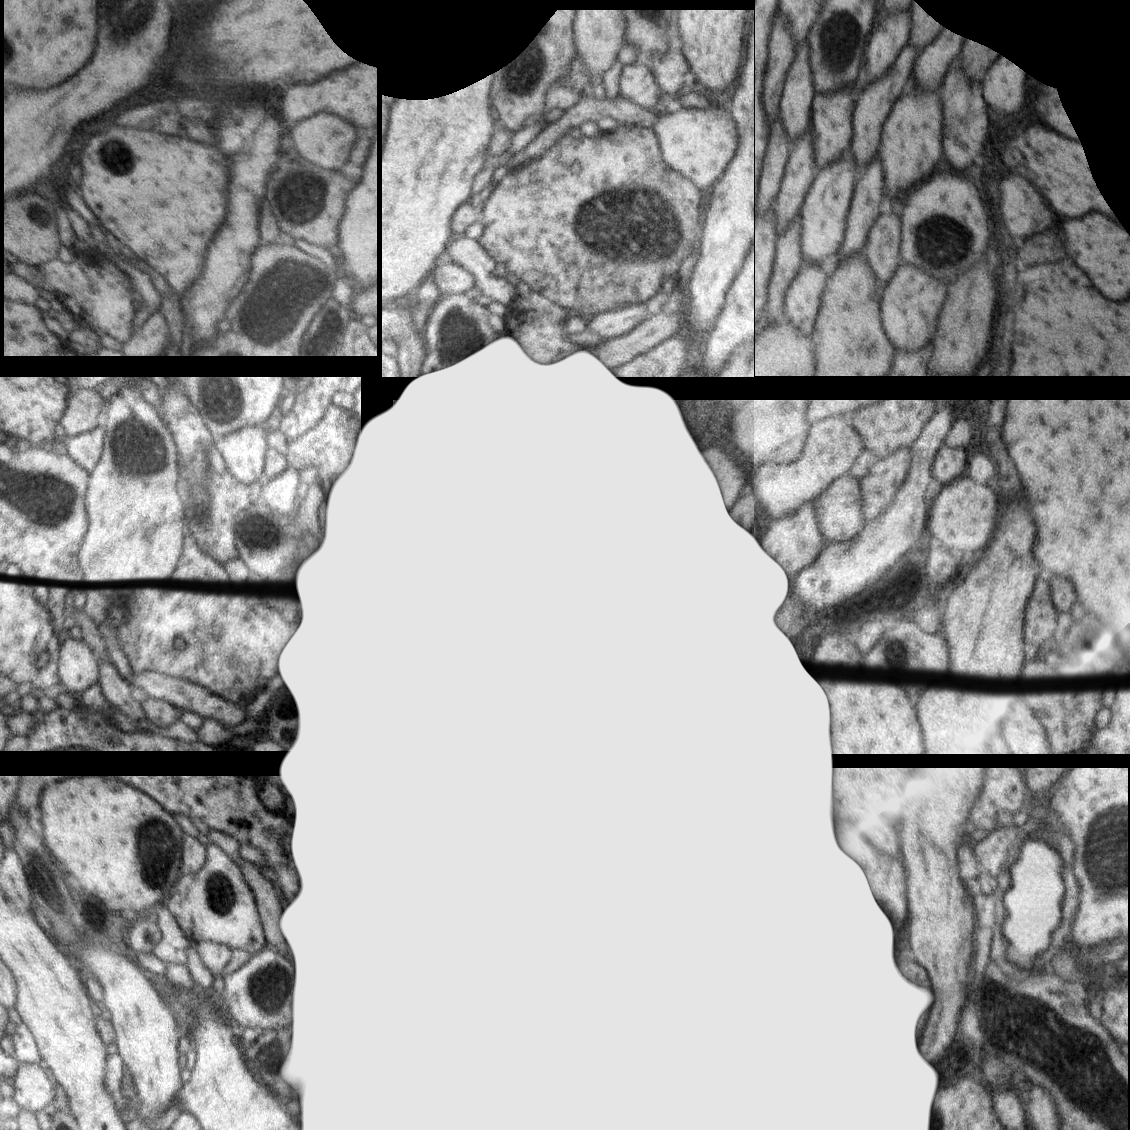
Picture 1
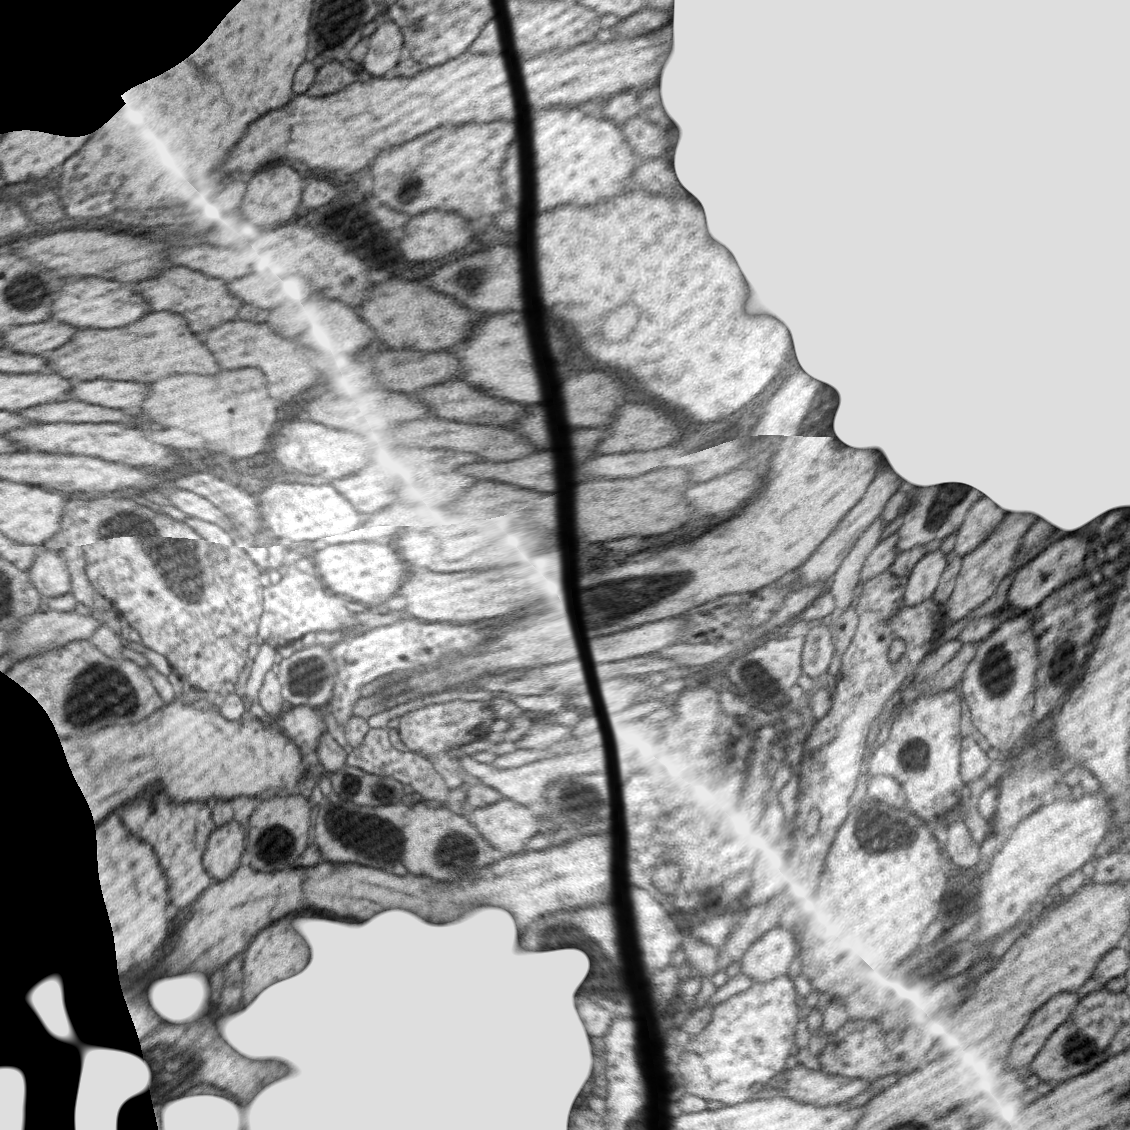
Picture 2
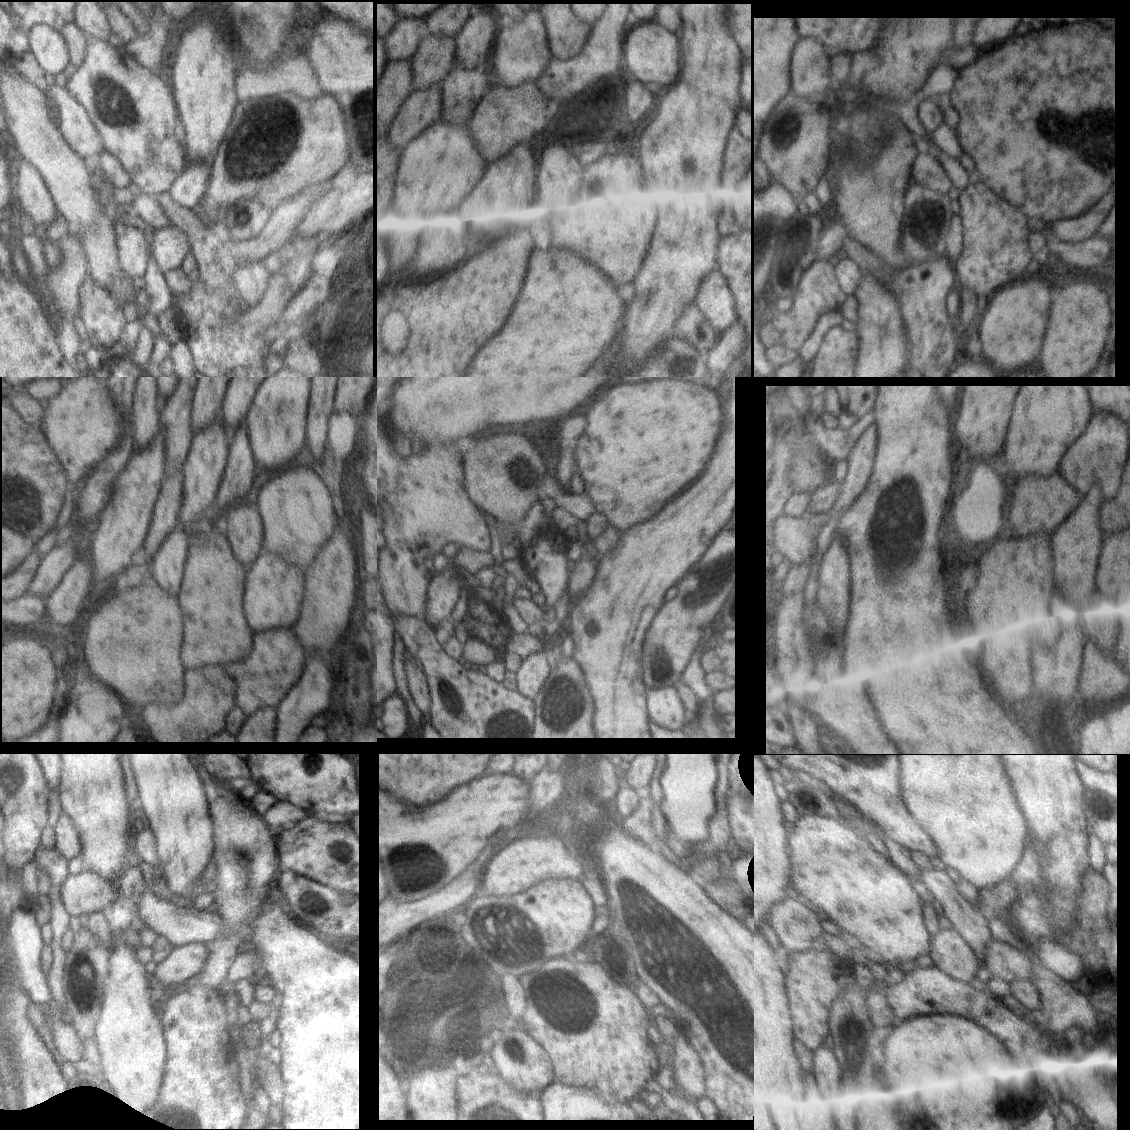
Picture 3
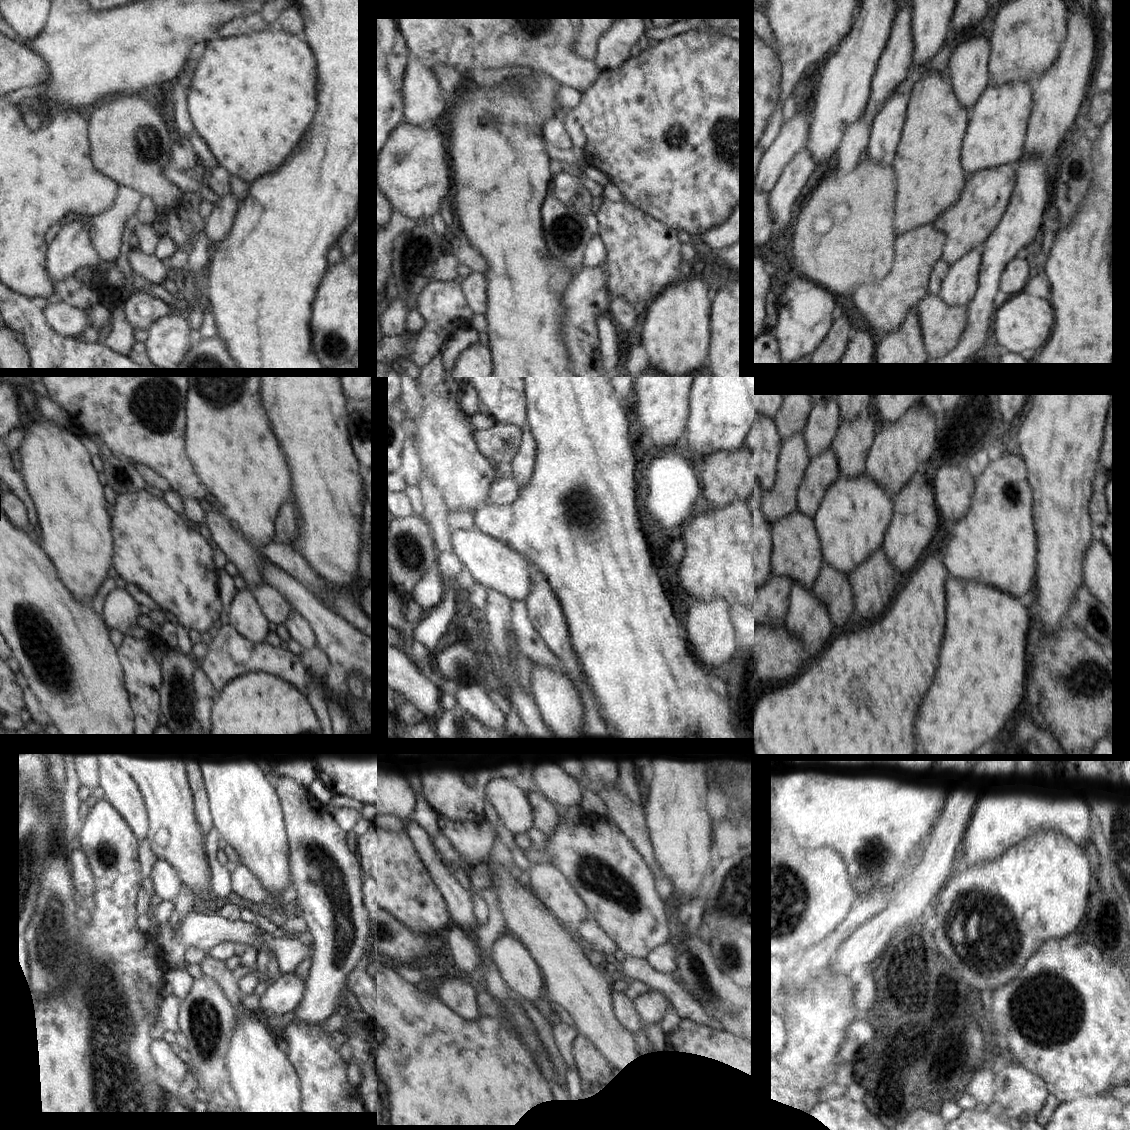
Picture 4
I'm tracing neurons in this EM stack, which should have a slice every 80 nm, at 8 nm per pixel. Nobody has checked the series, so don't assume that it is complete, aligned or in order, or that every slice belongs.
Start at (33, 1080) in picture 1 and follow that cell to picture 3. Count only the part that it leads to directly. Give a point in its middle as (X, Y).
(84, 894)

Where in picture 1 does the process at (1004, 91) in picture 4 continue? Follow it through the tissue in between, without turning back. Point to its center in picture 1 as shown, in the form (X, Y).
(910, 307)

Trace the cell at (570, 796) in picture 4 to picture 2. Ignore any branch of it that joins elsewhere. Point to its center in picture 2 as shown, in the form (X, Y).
(882, 556)

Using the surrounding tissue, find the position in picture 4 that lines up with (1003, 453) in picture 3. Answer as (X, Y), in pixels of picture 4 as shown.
(685, 446)

